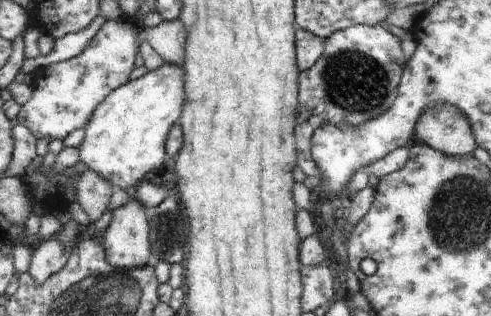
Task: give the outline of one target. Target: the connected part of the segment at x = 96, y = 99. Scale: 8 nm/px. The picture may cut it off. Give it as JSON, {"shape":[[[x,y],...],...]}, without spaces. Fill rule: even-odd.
{"shape":[[[105,21],[87,48],[69,60],[51,63],[36,70],[33,94],[17,113],[19,125],[28,128],[37,138],[50,141],[64,139],[71,131],[85,128],[92,112],[107,98],[110,92],[129,82],[129,74],[138,65],[139,32],[134,22]]]}

